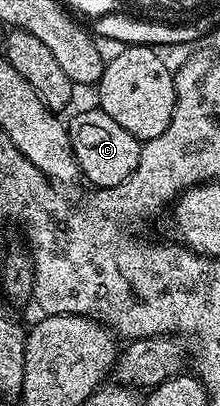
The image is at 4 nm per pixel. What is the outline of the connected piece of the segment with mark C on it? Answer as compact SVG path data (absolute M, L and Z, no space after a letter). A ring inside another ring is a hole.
M92 108L83 110L80 114L75 114L66 123L67 135L73 148L73 156L79 165L79 173L85 179L92 182L92 187L106 188L121 184L137 168L139 159L139 147L141 145L138 138L134 138L113 116L109 116L104 110Z

